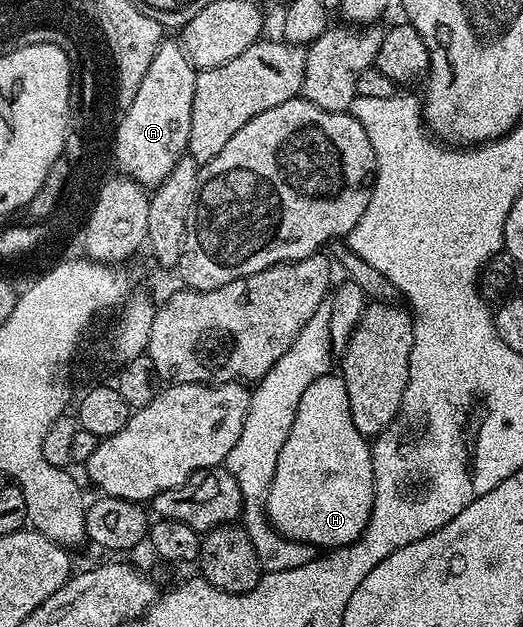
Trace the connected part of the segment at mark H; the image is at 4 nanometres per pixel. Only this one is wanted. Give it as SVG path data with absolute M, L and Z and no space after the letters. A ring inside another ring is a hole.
M332 378L314 381L314 385L310 385L306 393L302 393L290 437L286 445L282 445L282 453L278 453L274 481L266 500L267 519L279 535L294 542L309 543L317 549L345 547L353 543L370 521L376 496L376 478L369 440L358 433L358 429L354 429L354 417L350 417L350 393L346 393L343 378Z

